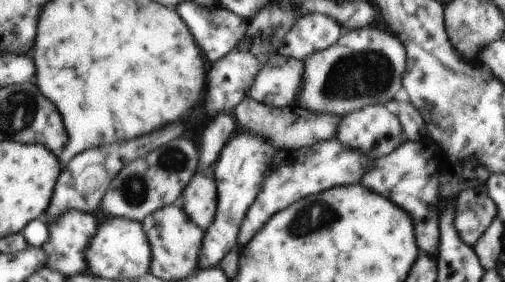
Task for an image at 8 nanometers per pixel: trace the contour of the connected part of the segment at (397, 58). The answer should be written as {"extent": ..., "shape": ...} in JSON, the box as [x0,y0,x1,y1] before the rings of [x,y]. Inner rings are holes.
{"extent":[295,27,406,116],"shape":[[[376,27],[360,28],[356,31],[344,31],[334,45],[325,50],[314,52],[303,63],[304,75],[299,98],[295,102],[300,108],[317,114],[335,113],[346,116],[368,106],[387,105],[394,101],[396,93],[402,89],[402,75],[406,71],[406,49],[392,33],[380,33],[384,29]]]}

